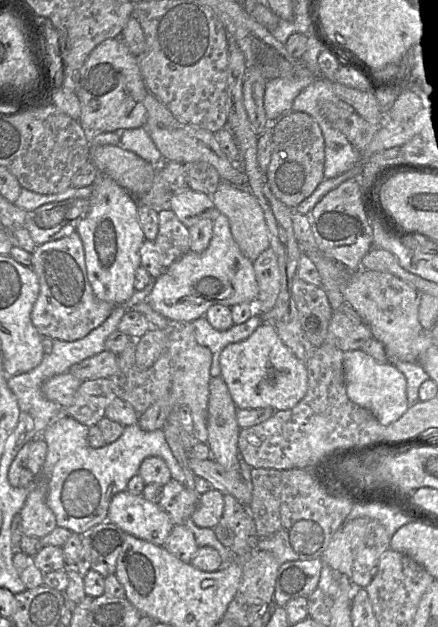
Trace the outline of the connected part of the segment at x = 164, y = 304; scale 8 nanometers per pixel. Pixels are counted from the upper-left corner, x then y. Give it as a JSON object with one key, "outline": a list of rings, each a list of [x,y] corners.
{"outline":[[[218,213],[207,249],[202,253],[189,251],[164,269],[155,279],[146,301],[155,311],[177,325],[204,317],[213,305],[232,307],[244,302],[256,303],[258,293],[253,262],[241,253],[231,234],[228,218]]]}

